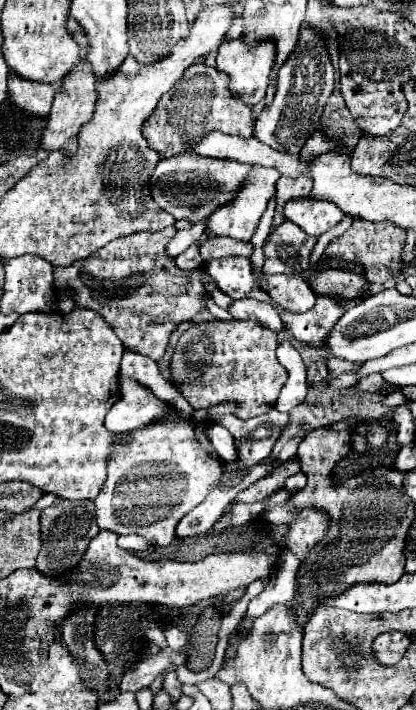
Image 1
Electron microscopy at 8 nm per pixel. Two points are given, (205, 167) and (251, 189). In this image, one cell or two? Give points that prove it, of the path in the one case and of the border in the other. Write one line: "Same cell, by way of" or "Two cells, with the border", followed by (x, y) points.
Two cells, with the border (209, 216), (219, 207), (222, 207), (222, 204), (228, 203), (235, 196), (235, 193), (245, 182), (252, 166)

